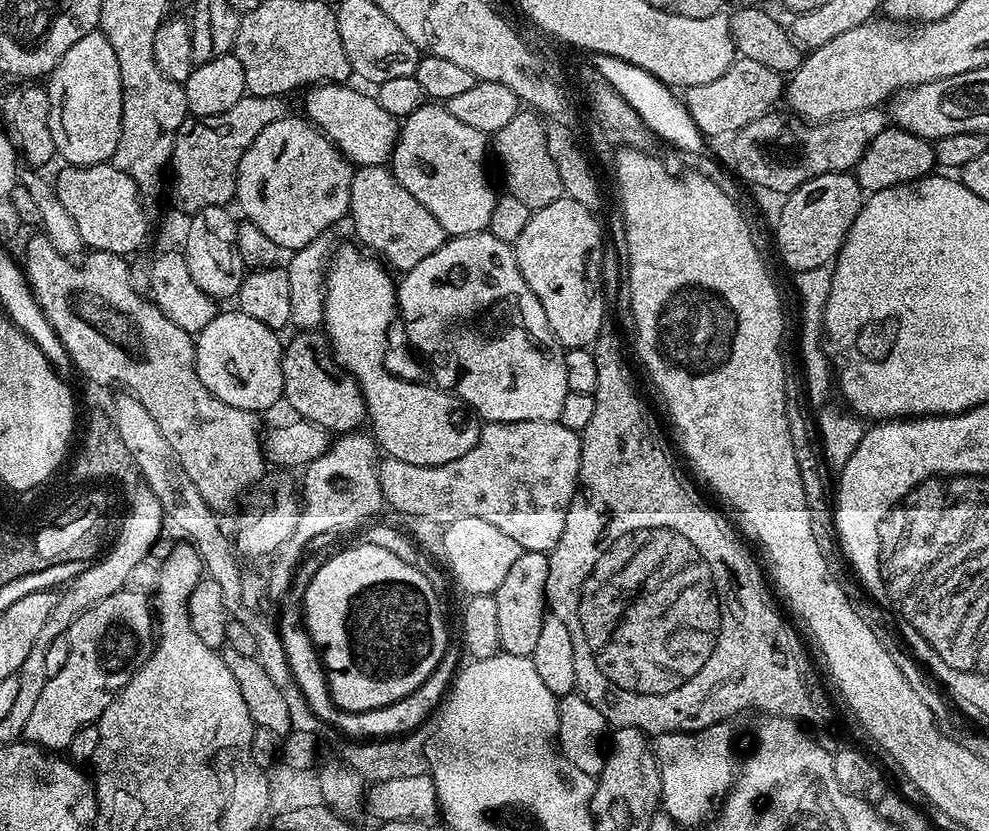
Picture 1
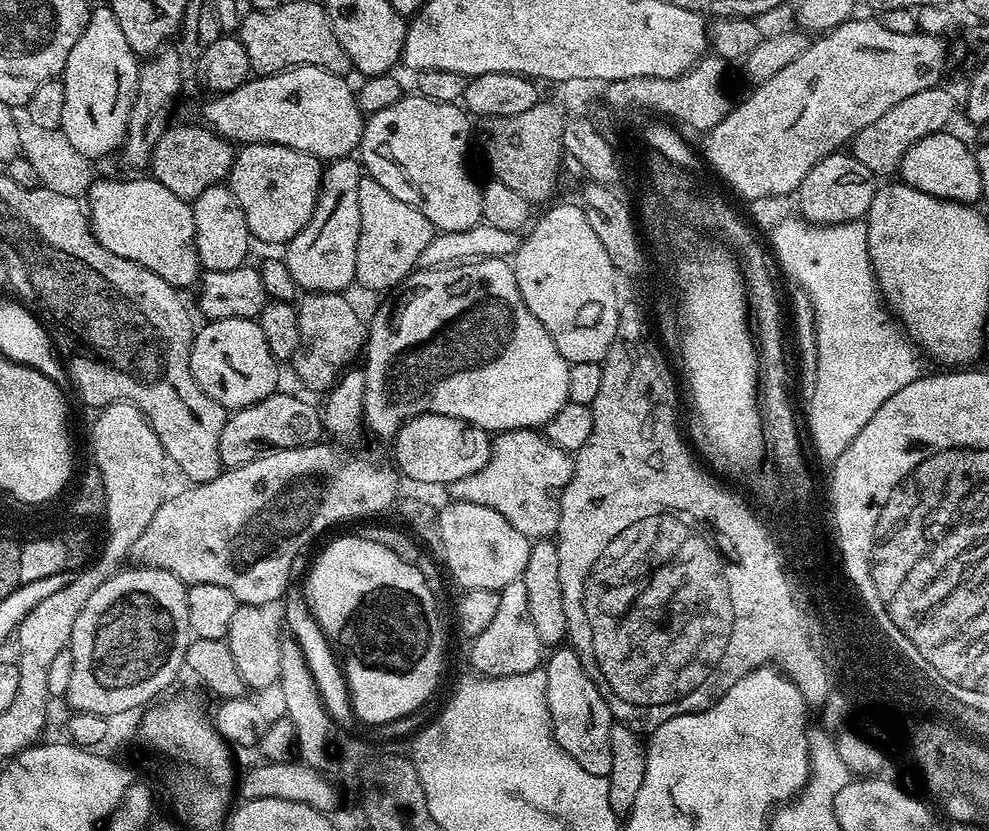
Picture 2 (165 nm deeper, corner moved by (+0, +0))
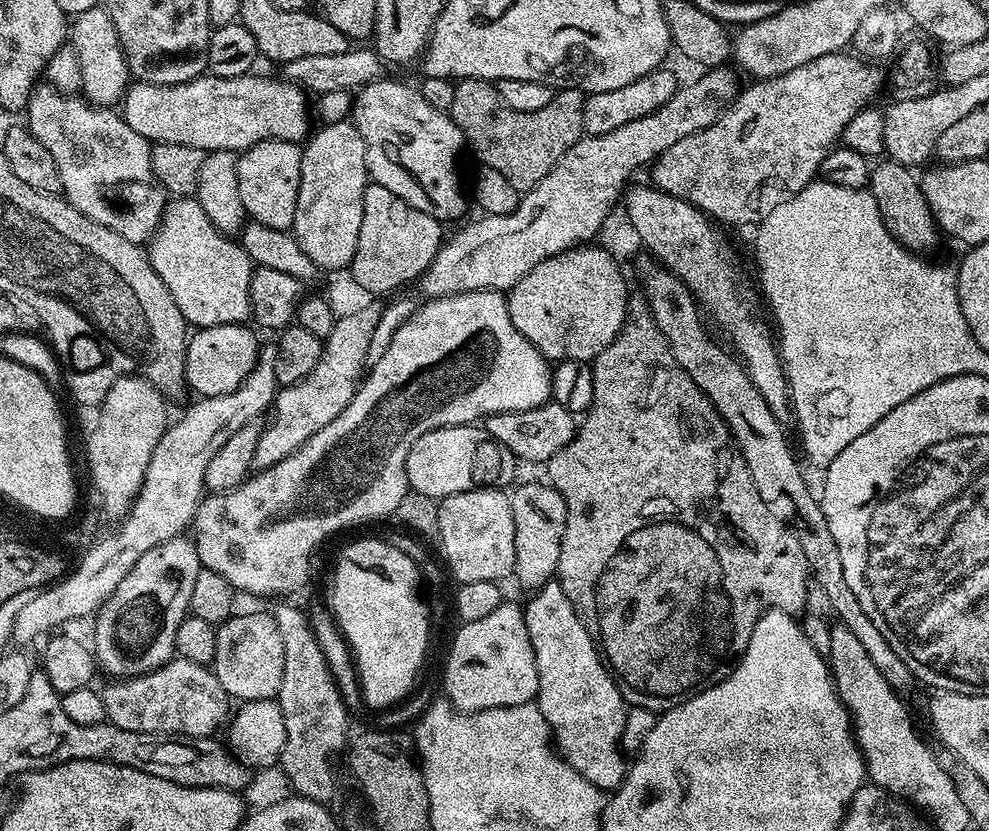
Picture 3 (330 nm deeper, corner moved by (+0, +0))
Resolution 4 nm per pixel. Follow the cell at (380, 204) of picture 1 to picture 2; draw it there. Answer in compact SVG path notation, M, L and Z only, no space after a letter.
M362 178L358 182L358 214L362 214L358 234L358 258L354 262L355 283L368 292L399 289L417 271L422 250L432 241L434 229L430 218L410 202L394 198L377 180Z

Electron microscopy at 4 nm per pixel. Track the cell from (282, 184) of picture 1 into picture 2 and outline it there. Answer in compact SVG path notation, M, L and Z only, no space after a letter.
M245 144L236 153L236 160L228 171L226 181L232 189L234 198L238 198L238 206L242 206L242 214L246 214L246 226L253 241L261 240L264 244L287 245L310 222L314 214L314 206L320 193L322 175L321 161L302 150L294 150L290 146L277 144Z

